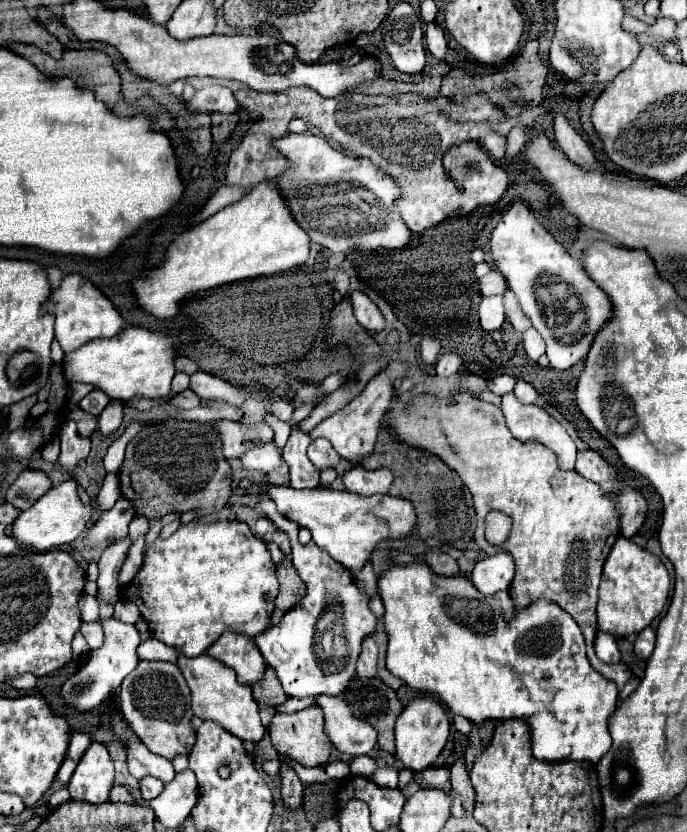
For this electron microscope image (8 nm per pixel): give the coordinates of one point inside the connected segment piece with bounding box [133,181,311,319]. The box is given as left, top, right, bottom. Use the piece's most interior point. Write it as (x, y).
(258, 235)

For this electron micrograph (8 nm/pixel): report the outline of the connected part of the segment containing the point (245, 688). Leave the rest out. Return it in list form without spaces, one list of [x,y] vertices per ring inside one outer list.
[[[179,649],[177,651],[177,667],[181,669],[183,677],[187,679],[187,685],[191,689],[191,709],[193,715],[199,719],[207,721],[217,721],[223,729],[233,733],[239,739],[249,739],[249,741],[259,741],[265,733],[265,727],[259,719],[259,707],[251,695],[249,685],[241,685],[235,679],[233,669],[221,665],[221,661],[209,657],[209,655],[199,655],[199,657],[185,657]]]

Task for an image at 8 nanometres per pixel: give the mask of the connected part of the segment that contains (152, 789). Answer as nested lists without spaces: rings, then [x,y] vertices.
[[[143,777],[139,781],[139,785],[141,785],[139,789],[141,789],[141,795],[143,795],[145,801],[151,801],[151,799],[159,797],[161,791],[163,791],[163,787],[165,787],[165,783],[159,781],[159,779],[155,779],[155,777]]]

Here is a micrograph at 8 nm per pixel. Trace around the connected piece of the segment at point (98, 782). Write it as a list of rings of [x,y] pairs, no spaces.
[[[91,743],[81,757],[67,789],[71,799],[89,803],[105,803],[113,785],[113,759],[103,743]]]

